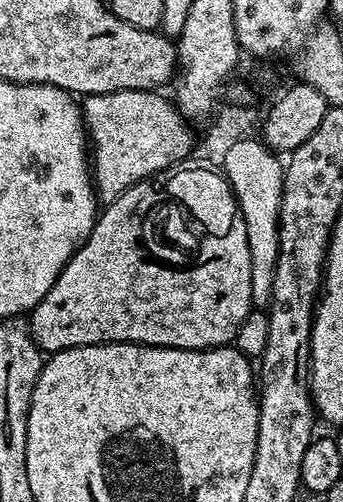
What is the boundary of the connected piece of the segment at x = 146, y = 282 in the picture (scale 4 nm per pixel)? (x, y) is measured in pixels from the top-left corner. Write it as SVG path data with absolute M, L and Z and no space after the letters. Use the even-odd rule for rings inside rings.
M196 159L178 161L173 167L163 169L154 177L148 177L146 181L139 181L133 187L129 187L123 193L119 193L114 200L108 202L104 209L96 216L95 226L89 235L89 239L80 245L78 251L69 259L67 266L61 271L57 283L37 303L37 307L29 314L29 328L31 337L44 354L60 353L62 349L72 349L82 345L102 345L113 342L125 342L127 344L139 344L149 346L165 346L168 349L210 349L212 347L227 347L234 342L237 331L245 319L245 315L253 312L251 303L251 288L249 287L249 239L245 235L245 219L239 210L239 204L235 201L235 192L218 168L211 165L202 165ZM155 201L167 201L167 237L161 243L164 255L163 261L167 265L176 265L177 268L161 265L151 261L146 250L140 243L141 220L139 213L147 213L147 205L155 205Z

